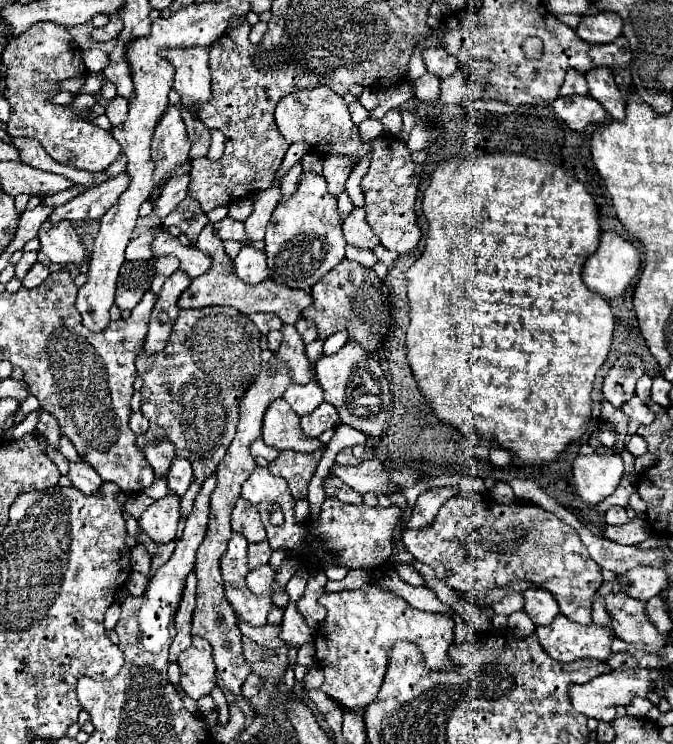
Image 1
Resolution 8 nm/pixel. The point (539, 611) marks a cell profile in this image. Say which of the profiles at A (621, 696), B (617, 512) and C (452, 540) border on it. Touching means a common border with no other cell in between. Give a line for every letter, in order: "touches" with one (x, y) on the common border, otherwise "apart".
A: apart
B: apart
C: touches (552, 596)

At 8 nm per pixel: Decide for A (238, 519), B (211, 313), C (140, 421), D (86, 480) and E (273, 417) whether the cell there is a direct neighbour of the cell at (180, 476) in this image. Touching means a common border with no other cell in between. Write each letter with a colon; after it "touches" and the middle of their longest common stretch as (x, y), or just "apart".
A: apart
B: touches (192, 472)
C: apart
D: apart
E: apart

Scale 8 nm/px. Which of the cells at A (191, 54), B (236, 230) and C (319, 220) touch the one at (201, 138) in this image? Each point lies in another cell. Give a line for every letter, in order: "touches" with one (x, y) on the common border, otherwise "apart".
A: touches (189, 111)
B: apart
C: apart

